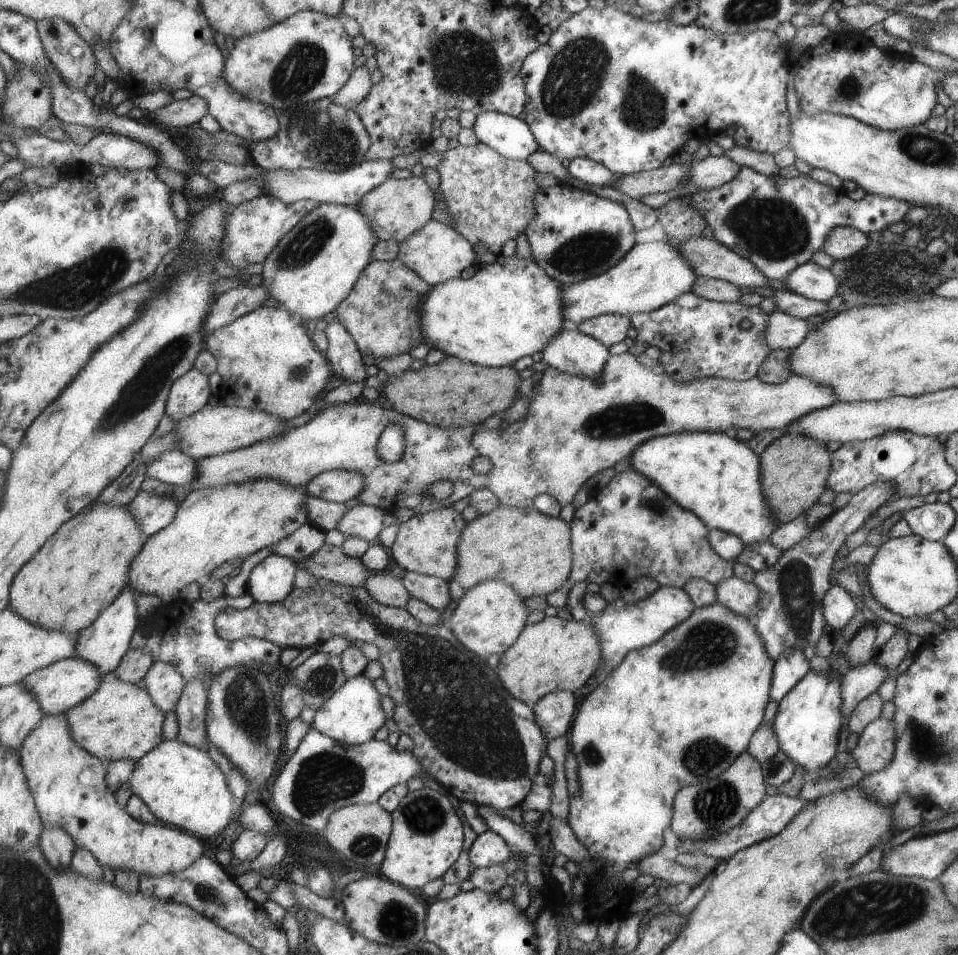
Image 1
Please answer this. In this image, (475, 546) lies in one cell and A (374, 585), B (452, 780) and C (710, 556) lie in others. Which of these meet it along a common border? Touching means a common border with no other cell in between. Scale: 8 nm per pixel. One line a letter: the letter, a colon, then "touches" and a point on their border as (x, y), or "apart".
A: apart
B: apart
C: touches (573, 561)

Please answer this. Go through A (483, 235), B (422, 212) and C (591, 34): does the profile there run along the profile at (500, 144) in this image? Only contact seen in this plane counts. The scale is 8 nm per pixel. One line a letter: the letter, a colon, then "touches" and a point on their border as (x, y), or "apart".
A: touches (501, 153)
B: apart
C: touches (532, 131)

